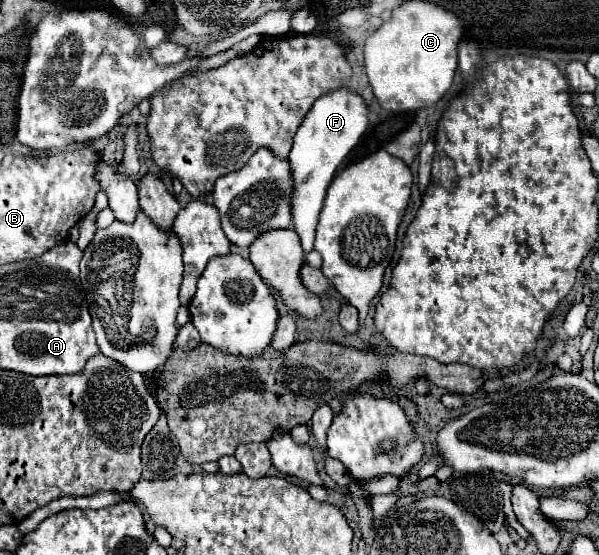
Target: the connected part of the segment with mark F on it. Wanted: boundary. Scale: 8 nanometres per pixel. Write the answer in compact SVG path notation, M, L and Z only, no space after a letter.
M340 87L336 91L322 95L312 105L302 125L298 127L288 159L294 175L294 197L292 197L294 231L300 235L306 253L312 251L314 245L314 229L326 197L326 189L334 177L336 167L342 163L342 159L352 151L362 133L368 129L368 113L370 105L362 99L362 95L358 95L354 89Z

